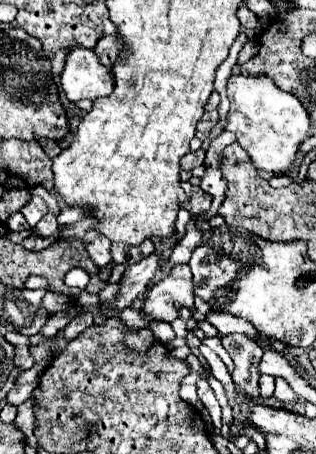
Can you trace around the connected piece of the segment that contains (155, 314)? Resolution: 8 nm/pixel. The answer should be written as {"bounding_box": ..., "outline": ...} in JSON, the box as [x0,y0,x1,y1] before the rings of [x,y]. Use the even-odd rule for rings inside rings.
{"bounding_box":[141,275,193,323],"outline":[[[169,275],[147,291],[141,311],[149,319],[171,323],[173,319],[179,317],[175,303],[193,309],[193,281],[179,281]]]}

